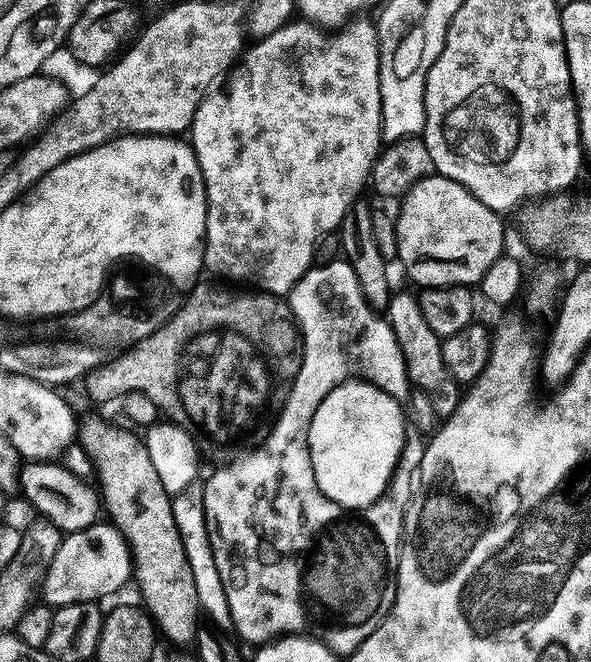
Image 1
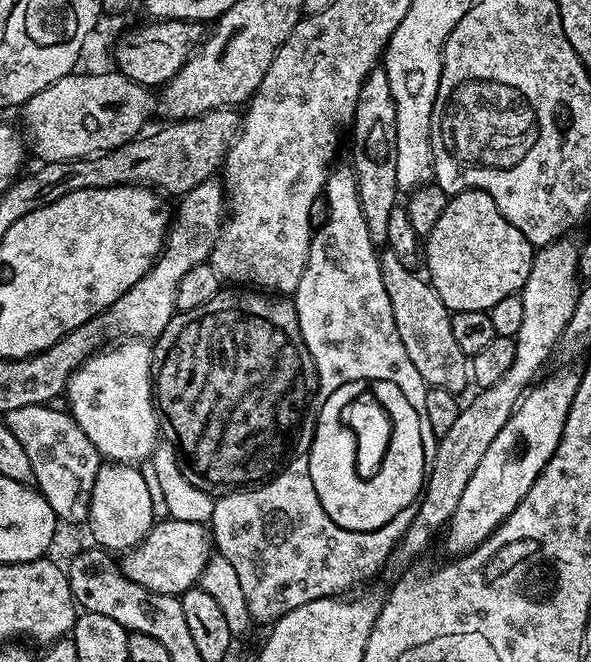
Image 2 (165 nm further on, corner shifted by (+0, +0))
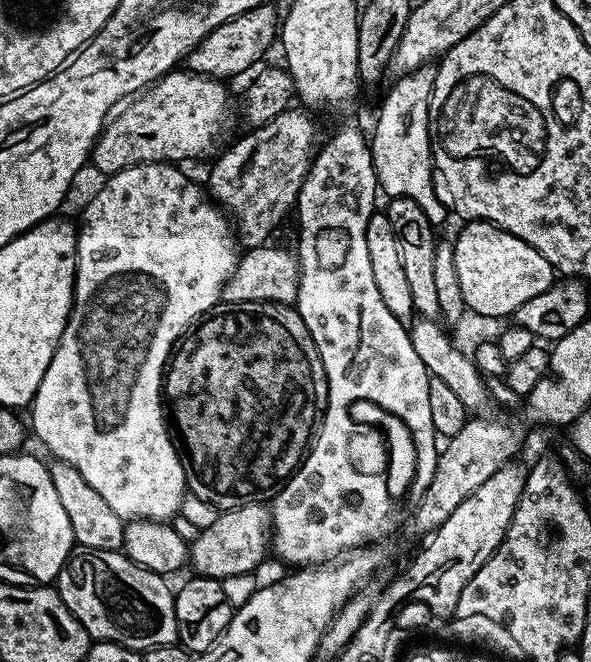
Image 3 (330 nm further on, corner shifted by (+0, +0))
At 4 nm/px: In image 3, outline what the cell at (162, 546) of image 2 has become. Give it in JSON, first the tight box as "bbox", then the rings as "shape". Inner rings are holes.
{"bbox":[190,503,270,581],"shape":[[[263,503],[241,504],[238,508],[229,508],[221,511],[209,528],[201,528],[195,533],[196,541],[190,544],[190,568],[195,575],[208,576],[219,581],[226,580],[232,575],[246,575],[255,573],[255,568],[264,560],[264,555],[270,552],[270,512]]]}

